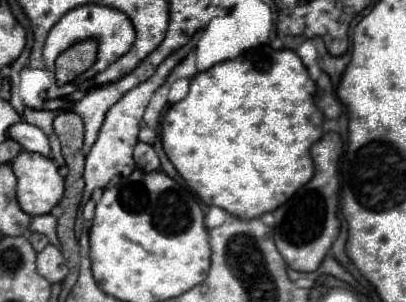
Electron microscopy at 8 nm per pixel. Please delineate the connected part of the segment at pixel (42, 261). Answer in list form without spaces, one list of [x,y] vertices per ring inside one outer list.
[[[46,245],[44,251],[38,253],[36,269],[50,283],[60,283],[68,273],[68,267],[64,265],[64,257],[62,257],[60,249],[56,249],[54,245]]]

